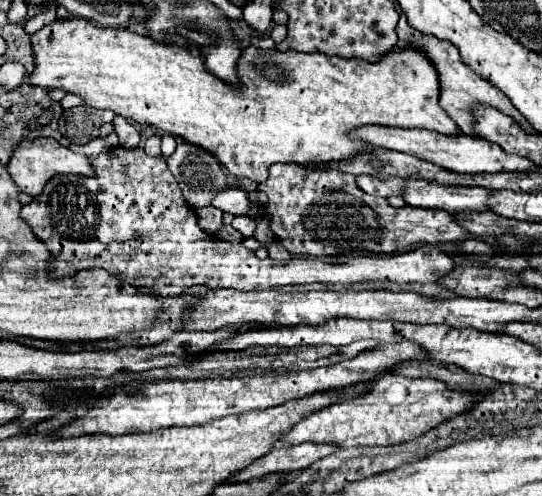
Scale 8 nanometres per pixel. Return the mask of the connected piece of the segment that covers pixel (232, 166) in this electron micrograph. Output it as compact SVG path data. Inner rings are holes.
M55 19L53 23L45 25L43 29L35 31L31 35L31 49L33 49L33 61L35 61L35 69L29 75L29 85L33 87L43 87L43 89L63 89L67 93L79 95L83 99L85 105L95 107L95 109L111 109L115 115L121 115L125 119L133 119L135 123L147 123L151 127L157 127L169 135L181 137L187 143L193 143L201 149L209 149L209 153L213 153L223 167L227 167L227 171L231 175L237 177L247 177L255 183L261 183L267 179L267 171L273 163L297 163L303 167L311 167L311 161L321 161L321 163L329 163L329 161L341 161L341 159L349 159L357 153L363 153L361 149L367 145L363 141L353 141L349 137L351 131L365 127L365 125L389 125L389 127L423 127L423 129L431 129L431 131L439 131L443 135L457 135L459 129L455 125L455 121L443 113L443 109L439 107L439 81L437 81L437 71L435 67L427 61L427 57L421 51L415 49L393 49L389 55L385 55L381 61L377 63L369 63L363 59L343 59L343 57L331 57L331 55L323 55L323 53L299 53L299 51L275 51L275 49L257 49L257 47L245 47L239 61L237 61L237 77L239 77L239 85L237 89L233 85L225 85L225 81L221 81L219 77L213 77L203 63L203 53L199 47L195 45L161 45L159 41L151 41L151 37L139 35L139 33L131 33L127 29L105 29L105 27L95 27L95 23L87 21L87 19Z

